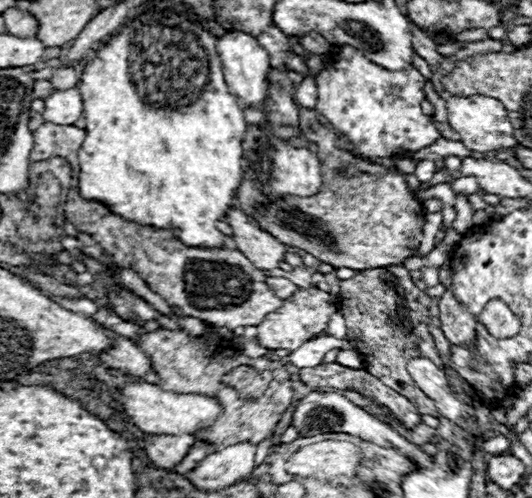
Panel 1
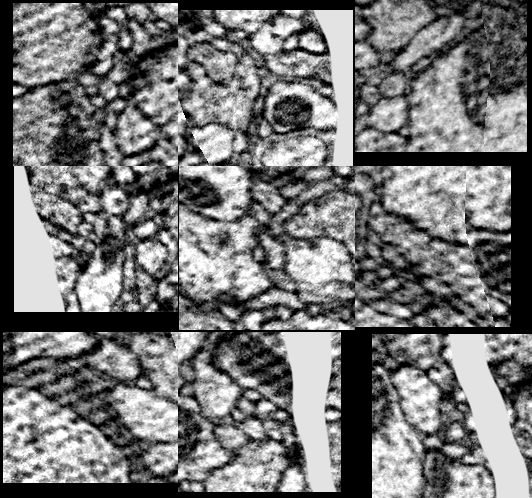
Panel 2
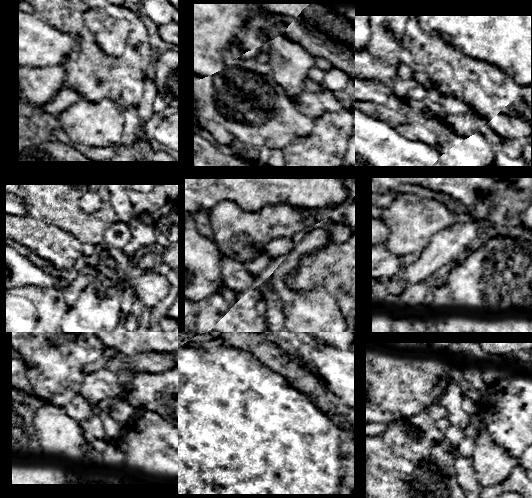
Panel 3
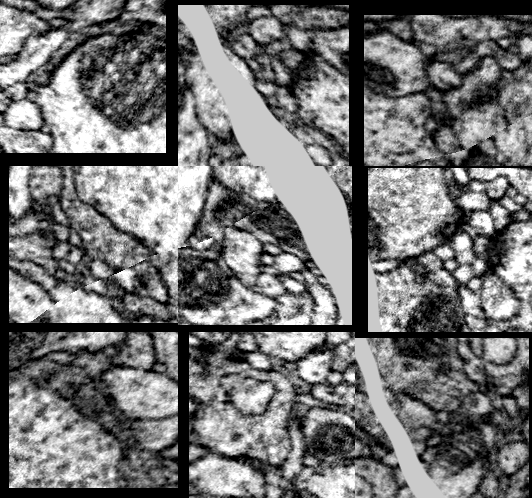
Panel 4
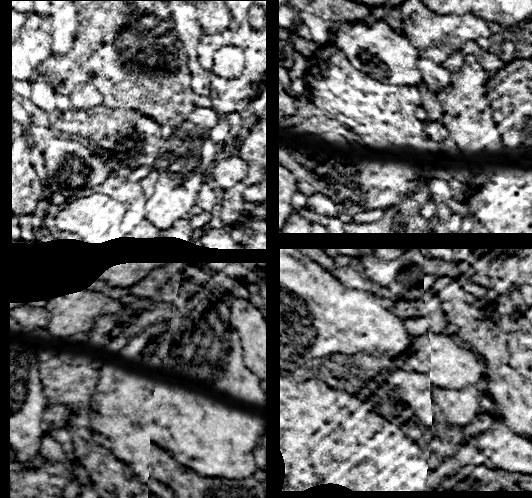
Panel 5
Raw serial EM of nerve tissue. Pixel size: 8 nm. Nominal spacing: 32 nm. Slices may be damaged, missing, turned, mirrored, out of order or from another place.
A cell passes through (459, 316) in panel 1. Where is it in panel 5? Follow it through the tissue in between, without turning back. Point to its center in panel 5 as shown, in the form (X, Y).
(213, 17)

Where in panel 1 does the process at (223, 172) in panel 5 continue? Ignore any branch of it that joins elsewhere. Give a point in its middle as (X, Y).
(500, 470)

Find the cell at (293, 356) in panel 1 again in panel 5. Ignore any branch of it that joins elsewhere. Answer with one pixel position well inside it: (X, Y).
(43, 95)

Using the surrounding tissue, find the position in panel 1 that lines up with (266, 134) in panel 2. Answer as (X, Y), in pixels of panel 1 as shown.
(291, 440)

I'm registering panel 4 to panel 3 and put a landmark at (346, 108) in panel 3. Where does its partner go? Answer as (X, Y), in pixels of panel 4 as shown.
(305, 287)

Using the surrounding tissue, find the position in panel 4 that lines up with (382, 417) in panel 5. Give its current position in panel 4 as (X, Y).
(77, 413)

